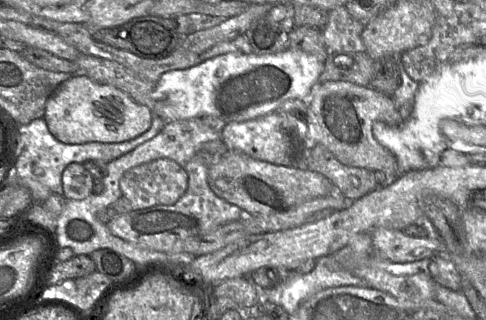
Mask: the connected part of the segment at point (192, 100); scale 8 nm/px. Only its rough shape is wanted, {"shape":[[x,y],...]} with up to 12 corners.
{"shape":[[228,52],[156,83],[165,121],[254,120],[307,99],[324,62]]}

